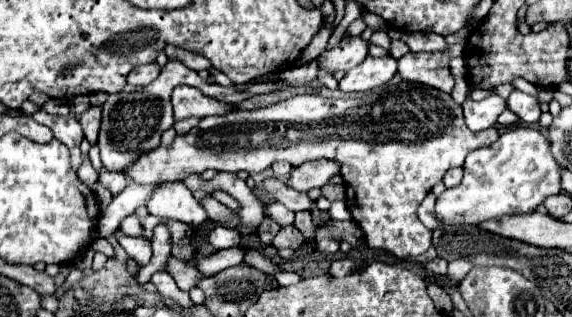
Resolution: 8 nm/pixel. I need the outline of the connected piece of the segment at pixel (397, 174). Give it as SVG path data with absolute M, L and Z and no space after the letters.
M387 82L375 90L365 92L357 98L337 98L329 100L319 94L293 96L289 100L253 108L253 110L233 110L225 116L201 118L195 128L187 134L177 134L171 146L159 144L151 152L141 154L125 174L137 184L159 184L165 180L185 180L191 174L201 174L205 170L217 172L263 172L277 160L285 160L291 166L301 166L309 160L327 158L339 162L341 174L347 188L347 208L355 218L355 224L365 232L367 244L371 248L381 248L397 258L419 256L431 246L431 230L427 230L417 218L417 208L429 190L443 180L449 168L463 166L465 156L477 148L491 146L499 138L497 128L485 132L471 132L463 120L461 106L445 92L437 92L425 84L415 82Z

